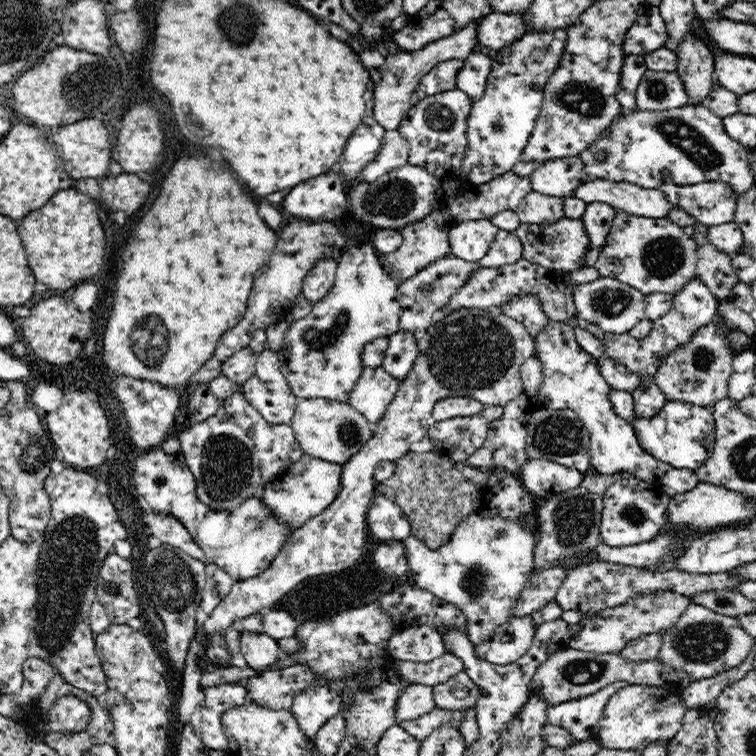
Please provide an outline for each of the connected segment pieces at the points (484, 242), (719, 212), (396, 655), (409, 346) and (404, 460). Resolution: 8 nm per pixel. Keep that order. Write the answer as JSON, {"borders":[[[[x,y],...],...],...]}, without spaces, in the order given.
{"borders":[[[[488,219],[459,222],[450,230],[451,256],[479,261],[489,251],[498,232],[498,226]]],[[[670,175],[659,190],[673,207],[680,207],[704,225],[722,225],[734,222],[738,206],[738,194],[730,185],[709,182],[677,186]]],[[[430,625],[402,629],[390,637],[389,656],[397,661],[431,662],[446,653],[442,635]]],[[[400,330],[389,336],[389,345],[383,356],[382,366],[390,376],[404,380],[418,356],[417,340],[413,332]]],[[[433,451],[404,454],[396,460],[394,474],[376,488],[400,506],[411,526],[411,534],[432,549],[446,544],[460,521],[477,512],[476,501],[482,490],[462,475],[455,462]]]]}

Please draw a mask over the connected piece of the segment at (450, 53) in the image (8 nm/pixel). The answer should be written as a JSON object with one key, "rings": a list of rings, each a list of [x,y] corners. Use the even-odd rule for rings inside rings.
{"rings":[[[476,18],[476,20],[470,22],[460,28],[458,32],[454,32],[450,36],[445,36],[440,40],[431,42],[429,45],[424,46],[417,51],[400,51],[399,53],[394,53],[393,55],[386,55],[385,61],[375,70],[379,74],[379,81],[372,81],[374,84],[371,94],[373,94],[373,117],[376,122],[380,123],[385,130],[397,130],[400,126],[402,120],[405,119],[407,112],[411,109],[411,101],[416,98],[415,90],[417,89],[420,79],[431,69],[434,68],[438,63],[445,60],[466,60],[474,50],[479,48],[479,42],[477,37],[477,26],[481,18]]]}

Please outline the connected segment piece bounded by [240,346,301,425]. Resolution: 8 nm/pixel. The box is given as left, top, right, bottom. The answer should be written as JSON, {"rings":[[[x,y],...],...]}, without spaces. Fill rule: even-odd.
{"rings":[[[269,347],[257,354],[255,375],[241,385],[242,396],[250,403],[270,424],[290,425],[296,406],[301,398],[296,396],[280,368],[277,353]]]}

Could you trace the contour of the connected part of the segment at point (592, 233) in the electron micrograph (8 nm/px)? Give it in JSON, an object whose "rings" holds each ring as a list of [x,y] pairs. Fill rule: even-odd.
{"rings":[[[590,203],[585,211],[580,220],[589,238],[589,248],[602,247],[618,209],[606,203]]]}

